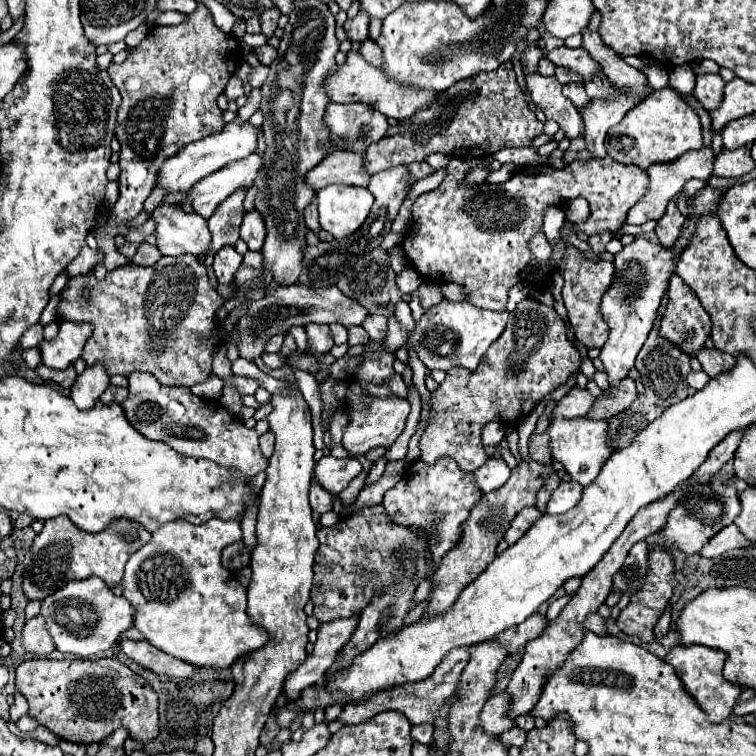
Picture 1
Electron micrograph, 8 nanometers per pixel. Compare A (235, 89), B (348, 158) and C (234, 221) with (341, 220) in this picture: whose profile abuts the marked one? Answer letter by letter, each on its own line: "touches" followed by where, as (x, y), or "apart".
A: apart
B: touches (342, 184)
C: apart

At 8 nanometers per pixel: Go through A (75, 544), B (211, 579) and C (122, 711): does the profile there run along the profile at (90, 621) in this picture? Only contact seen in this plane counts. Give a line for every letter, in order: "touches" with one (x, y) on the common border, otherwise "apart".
A: touches (86, 578)
B: touches (132, 605)
C: touches (89, 657)

